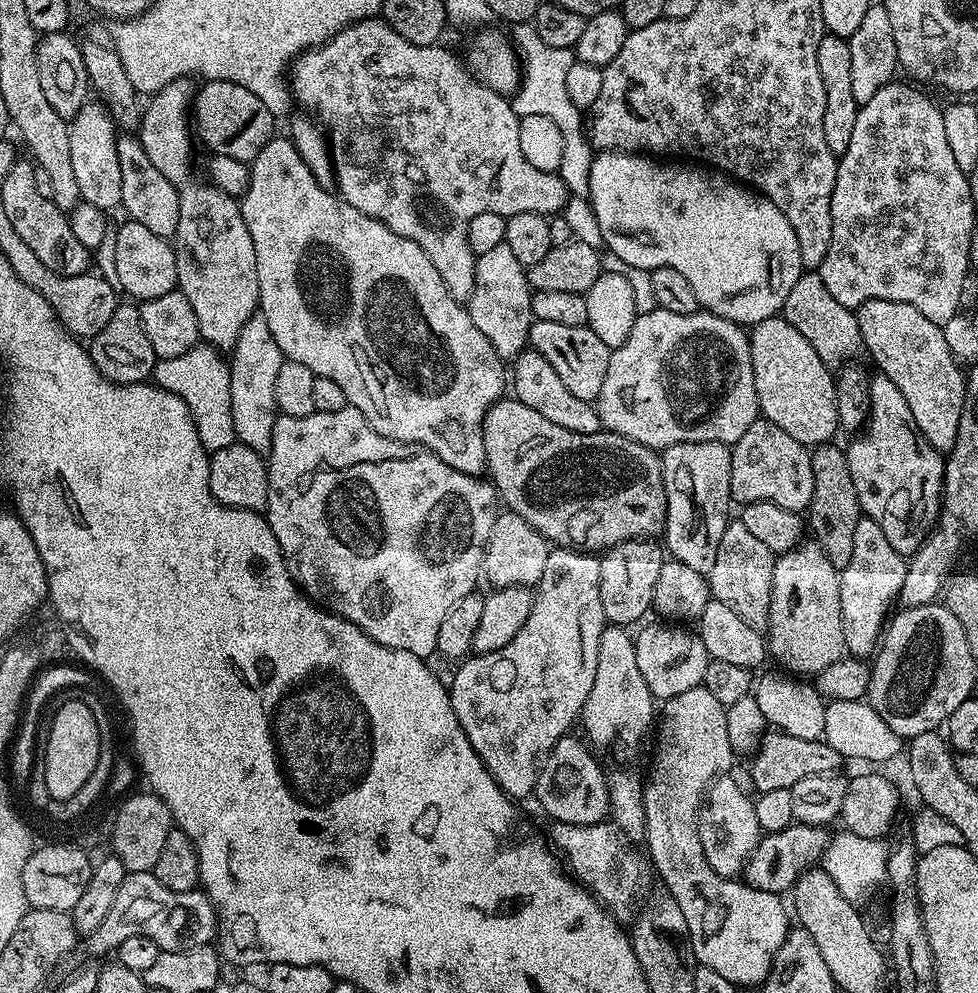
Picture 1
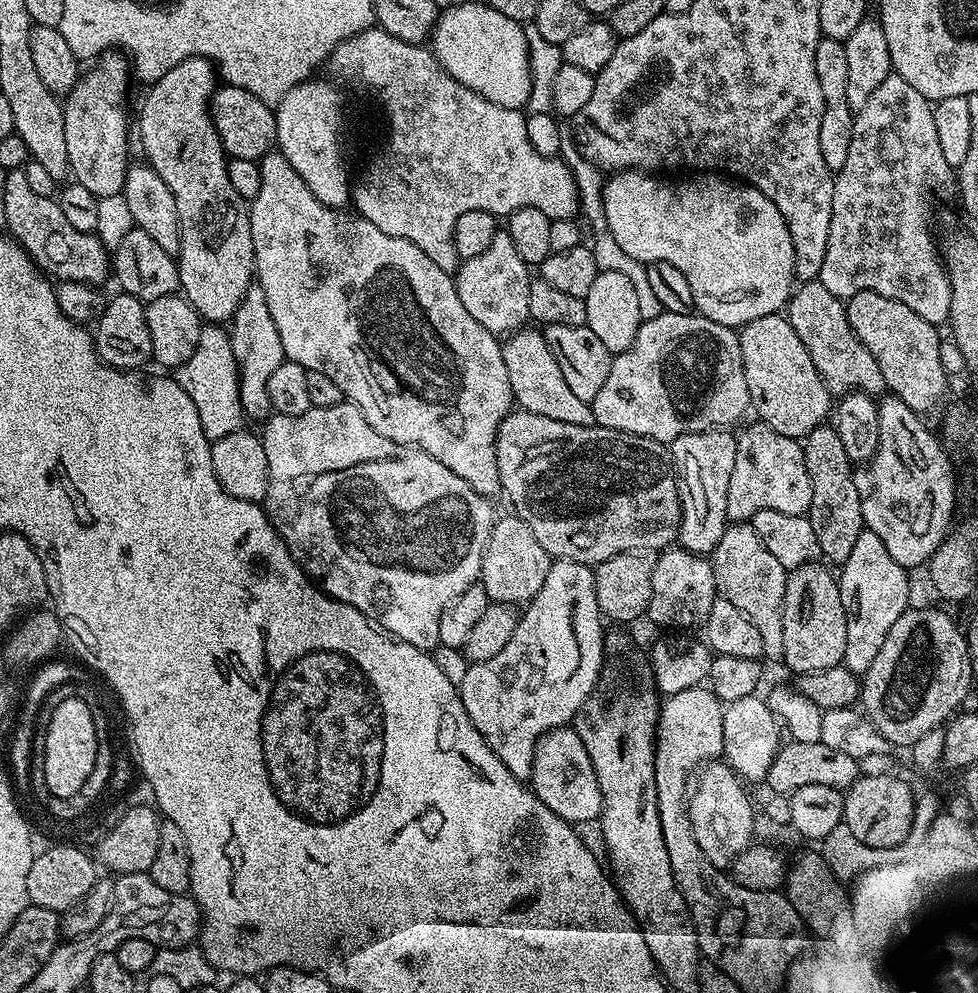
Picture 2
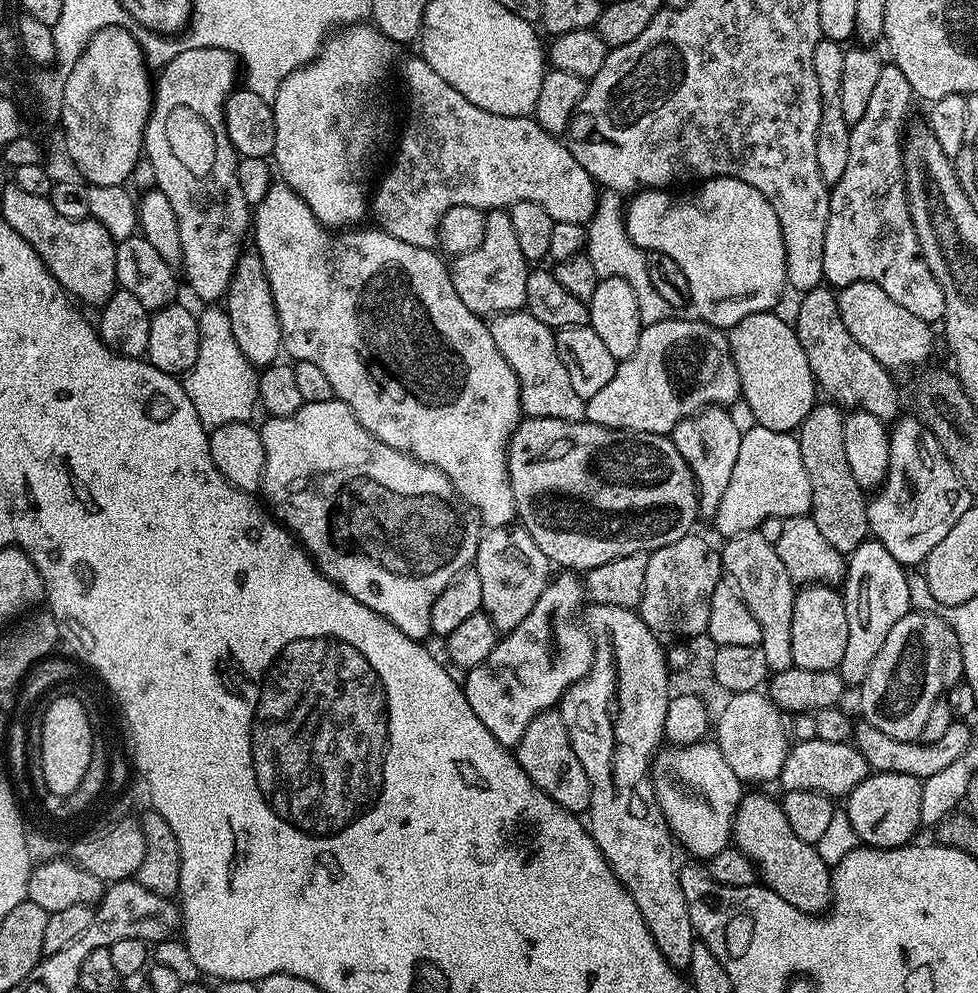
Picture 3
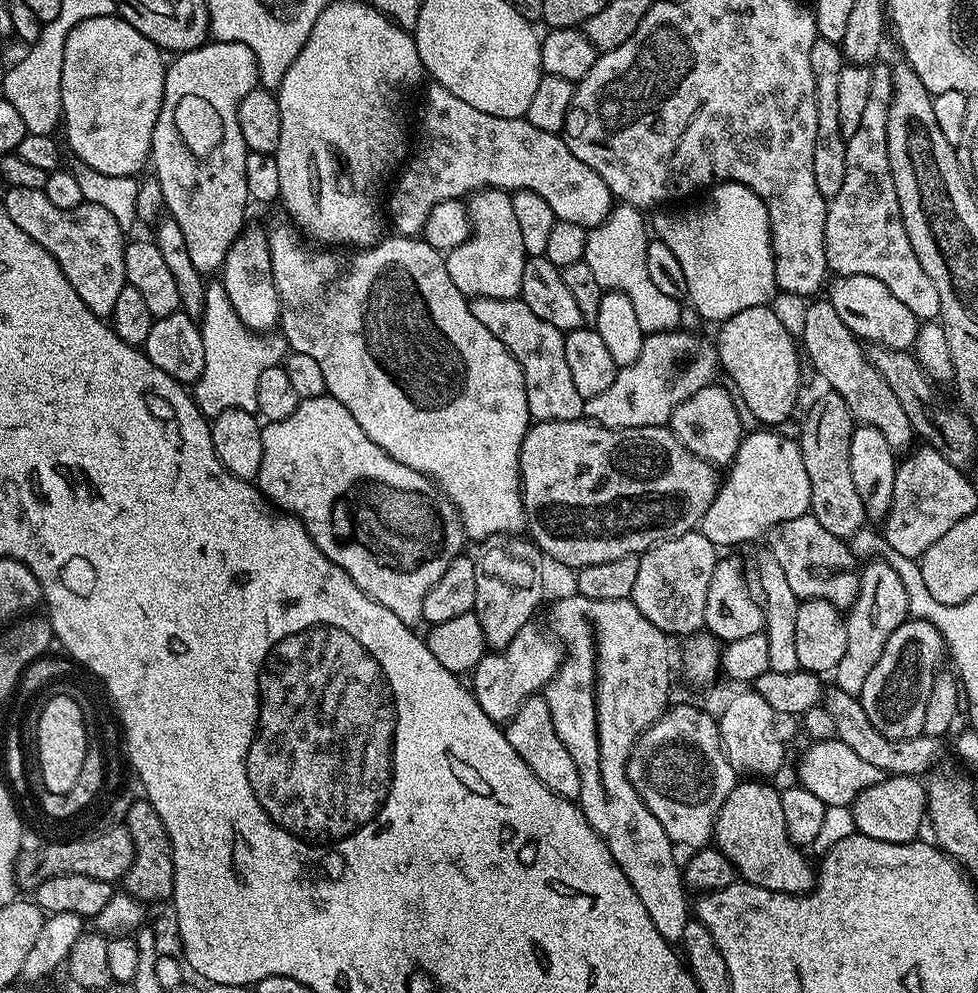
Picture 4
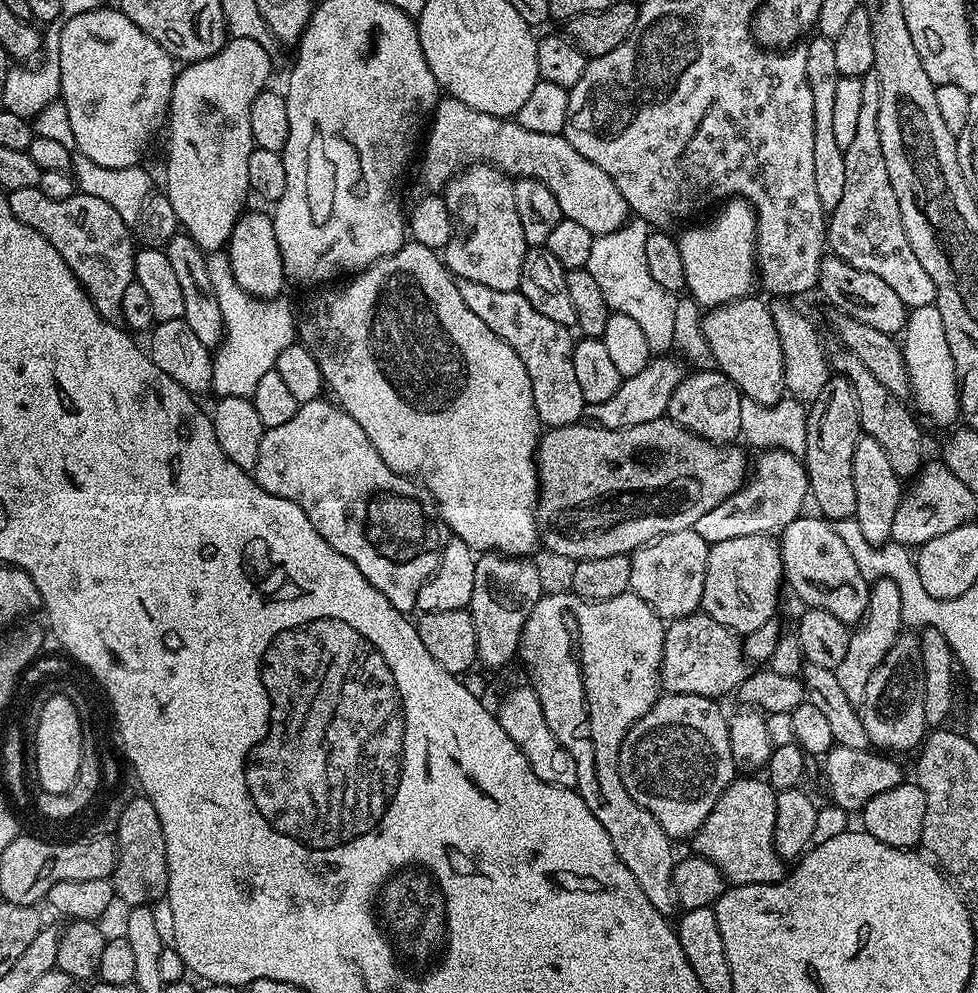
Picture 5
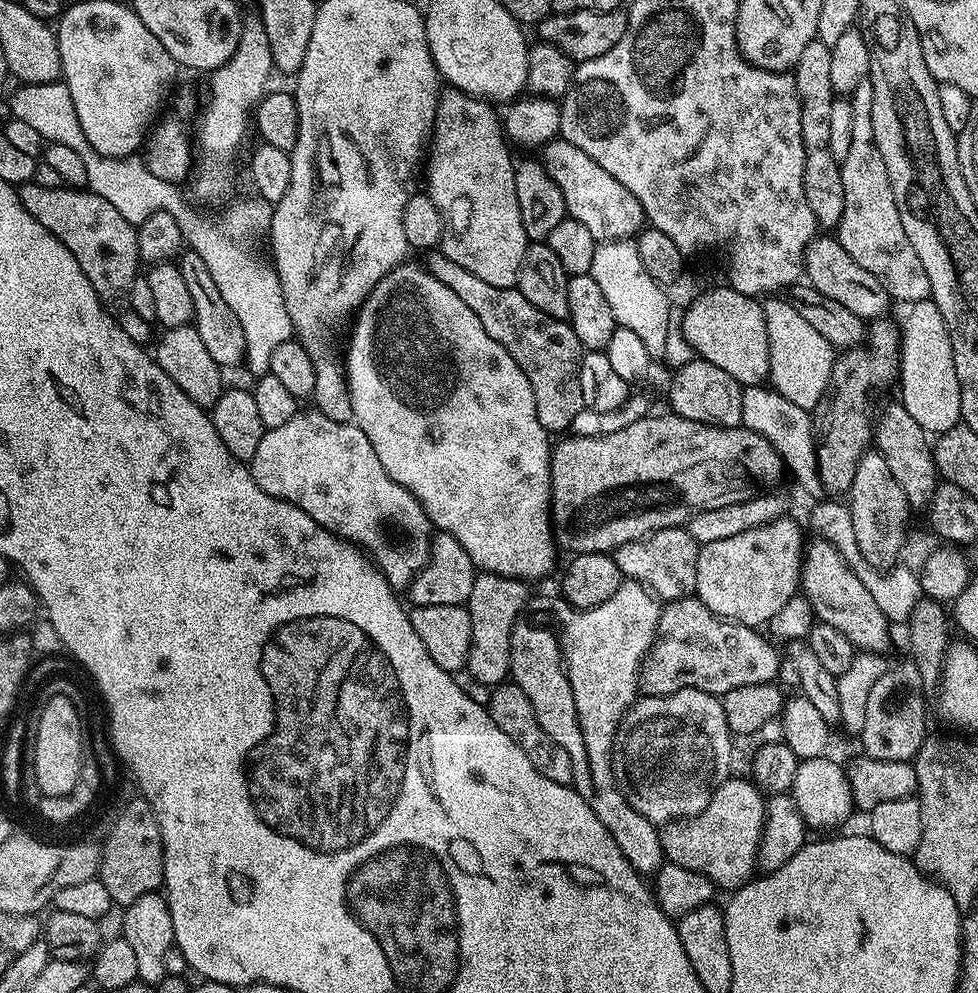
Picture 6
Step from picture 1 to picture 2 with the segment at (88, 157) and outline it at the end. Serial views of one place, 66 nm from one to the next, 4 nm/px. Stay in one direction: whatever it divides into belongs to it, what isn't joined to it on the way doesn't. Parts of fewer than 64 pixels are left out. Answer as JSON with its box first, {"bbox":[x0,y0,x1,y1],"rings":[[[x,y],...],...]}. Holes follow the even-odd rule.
{"bbox":[63,50,130,198],"rings":[[[108,50],[92,66],[89,72],[87,69],[76,81],[63,101],[68,166],[71,179],[86,186],[90,194],[98,198],[118,196],[124,191],[130,163],[128,150],[130,117],[124,109],[128,104],[130,64],[119,51]]]}

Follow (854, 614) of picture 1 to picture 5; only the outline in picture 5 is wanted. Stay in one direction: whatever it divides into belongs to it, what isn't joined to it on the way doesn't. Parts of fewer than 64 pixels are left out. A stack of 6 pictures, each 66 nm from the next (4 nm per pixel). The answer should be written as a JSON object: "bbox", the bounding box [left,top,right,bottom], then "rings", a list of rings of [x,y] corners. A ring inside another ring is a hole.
{"bbox":[834,580,904,705],"rings":[[[878,580],[871,585],[868,593],[868,609],[864,619],[851,629],[846,658],[842,658],[840,665],[834,670],[842,690],[846,690],[846,698],[854,705],[864,703],[866,685],[870,682],[870,674],[878,670],[878,666],[890,654],[896,645],[896,640],[902,634],[904,624],[904,603],[898,594],[898,586],[892,580]]]}

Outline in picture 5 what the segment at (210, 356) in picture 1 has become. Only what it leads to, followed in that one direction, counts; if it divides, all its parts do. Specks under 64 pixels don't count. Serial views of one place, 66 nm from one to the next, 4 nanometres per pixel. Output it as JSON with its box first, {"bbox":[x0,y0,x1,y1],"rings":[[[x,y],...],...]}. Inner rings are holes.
{"bbox":[208,255,298,398],"rings":[[[227,255],[208,256],[210,282],[218,298],[218,310],[222,310],[224,338],[212,358],[211,391],[217,397],[247,396],[251,398],[262,374],[273,371],[278,362],[278,354],[286,346],[297,343],[298,320],[292,317],[292,308],[284,298],[273,298],[267,302],[250,295],[238,282],[230,270]]]}

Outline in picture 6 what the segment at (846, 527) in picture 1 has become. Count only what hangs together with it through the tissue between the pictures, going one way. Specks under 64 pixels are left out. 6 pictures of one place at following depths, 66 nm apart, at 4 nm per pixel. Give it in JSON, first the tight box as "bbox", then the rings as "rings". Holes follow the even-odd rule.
{"bbox":[811,318,900,494],"rings":[[[881,318],[871,321],[866,328],[866,343],[859,348],[841,351],[835,357],[828,389],[811,413],[812,434],[816,437],[816,461],[820,475],[820,487],[825,493],[841,492],[847,494],[852,490],[854,470],[858,470],[858,462],[869,451],[874,440],[874,408],[872,399],[876,392],[897,383],[900,378],[900,329],[897,321]]]}

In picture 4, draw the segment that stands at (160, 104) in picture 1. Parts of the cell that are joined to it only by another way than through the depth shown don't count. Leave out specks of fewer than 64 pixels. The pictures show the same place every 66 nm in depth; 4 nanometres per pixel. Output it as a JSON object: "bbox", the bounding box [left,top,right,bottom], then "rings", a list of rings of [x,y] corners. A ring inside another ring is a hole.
{"bbox":[150,40,260,274],"rings":[[[217,40],[214,46],[212,46],[216,48],[208,47],[201,46],[189,52],[181,52],[173,59],[176,60],[173,64],[171,61],[167,65],[164,74],[162,110],[158,114],[158,122],[154,126],[152,155],[150,157],[150,168],[161,184],[162,198],[164,199],[167,215],[178,222],[178,226],[186,238],[186,250],[190,250],[190,262],[194,262],[194,270],[198,270],[202,274],[209,274],[208,272],[219,273],[223,269],[224,259],[234,242],[234,238],[238,238],[238,234],[246,226],[244,211],[247,210],[248,204],[250,205],[250,197],[246,190],[246,158],[249,150],[242,138],[242,130],[238,126],[238,106],[242,102],[242,98],[246,98],[246,94],[250,94],[250,90],[254,90],[260,84],[260,67],[254,58],[254,50],[250,50],[250,46],[246,46],[242,42],[222,42]]]}

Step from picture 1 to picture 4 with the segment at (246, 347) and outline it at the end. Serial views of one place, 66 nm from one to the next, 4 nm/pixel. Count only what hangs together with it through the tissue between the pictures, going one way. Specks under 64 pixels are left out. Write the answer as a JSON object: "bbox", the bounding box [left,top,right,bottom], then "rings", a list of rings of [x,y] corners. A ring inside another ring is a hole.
{"bbox":[222,223,280,334],"rings":[[[249,223],[245,226],[238,238],[234,238],[222,269],[222,283],[230,298],[230,304],[245,324],[260,334],[271,333],[280,323],[280,299],[278,286],[274,284],[274,266],[268,234],[269,229],[260,224]]]}

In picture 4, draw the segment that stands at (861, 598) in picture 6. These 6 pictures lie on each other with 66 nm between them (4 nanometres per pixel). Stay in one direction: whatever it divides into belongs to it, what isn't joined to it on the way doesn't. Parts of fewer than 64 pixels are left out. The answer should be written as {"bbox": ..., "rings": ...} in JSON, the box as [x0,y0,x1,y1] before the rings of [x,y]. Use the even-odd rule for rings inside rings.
{"bbox":[770,514,860,610],"rings":[[[811,514],[790,518],[790,522],[777,526],[771,540],[770,550],[774,558],[778,558],[778,566],[782,566],[782,571],[786,573],[790,590],[794,590],[801,602],[825,600],[841,610],[852,607],[860,585],[857,553],[845,541],[830,534],[830,530],[825,530],[818,523],[818,518]]]}

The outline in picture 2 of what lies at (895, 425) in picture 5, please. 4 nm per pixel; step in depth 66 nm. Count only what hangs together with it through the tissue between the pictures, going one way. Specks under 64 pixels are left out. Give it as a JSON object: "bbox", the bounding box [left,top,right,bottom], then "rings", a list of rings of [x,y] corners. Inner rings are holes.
{"bbox":[786,278,885,398],"rings":[[[819,278],[803,281],[793,291],[786,305],[786,318],[790,326],[794,326],[794,334],[802,338],[802,346],[806,346],[810,362],[814,362],[833,397],[839,398],[847,392],[857,391],[876,398],[885,391],[882,370],[878,362],[874,362],[874,354],[870,354],[870,350],[866,350],[854,334],[845,301],[830,294]]]}

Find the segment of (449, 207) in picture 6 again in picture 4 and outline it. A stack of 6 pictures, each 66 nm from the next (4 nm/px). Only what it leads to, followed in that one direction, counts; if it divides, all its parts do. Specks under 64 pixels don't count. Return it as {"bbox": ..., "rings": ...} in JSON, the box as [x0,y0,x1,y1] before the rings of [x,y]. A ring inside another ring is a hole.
{"bbox":[446,188,526,299],"rings":[[[482,188],[472,193],[467,205],[472,232],[462,246],[447,253],[446,274],[450,274],[454,286],[466,297],[517,299],[526,257],[511,195],[500,188]]]}

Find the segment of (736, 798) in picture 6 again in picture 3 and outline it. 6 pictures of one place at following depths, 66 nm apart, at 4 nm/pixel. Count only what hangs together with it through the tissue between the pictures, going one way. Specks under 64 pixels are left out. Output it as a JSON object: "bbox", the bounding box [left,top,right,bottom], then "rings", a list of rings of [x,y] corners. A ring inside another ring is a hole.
{"bbox":[731,792,832,914],"rings":[[[752,792],[749,796],[748,793],[741,795],[736,817],[732,819],[731,843],[756,865],[763,887],[774,890],[774,894],[778,894],[778,898],[790,902],[790,906],[803,912],[820,914],[831,905],[832,868],[824,861],[822,854],[818,854],[815,844],[802,842],[802,838],[798,838],[798,834],[794,834],[794,830],[790,830],[790,822],[786,822],[783,803],[777,797],[775,800],[774,797],[767,796],[764,792]]]}

